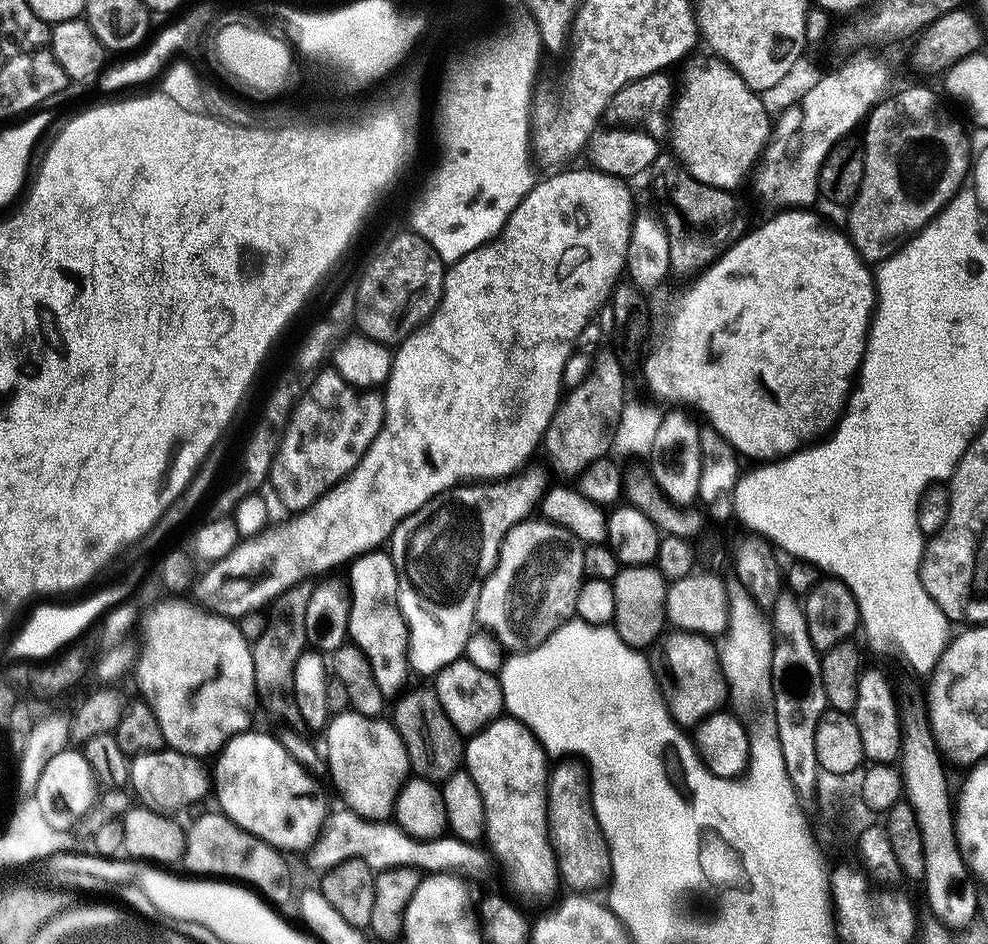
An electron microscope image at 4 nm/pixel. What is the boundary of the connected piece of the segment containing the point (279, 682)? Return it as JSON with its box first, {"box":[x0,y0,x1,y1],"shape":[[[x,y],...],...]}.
{"box":[251,582,313,726],"shape":[[[301,582],[288,588],[277,596],[266,608],[264,629],[258,638],[251,641],[252,661],[254,662],[254,678],[259,707],[265,708],[284,726],[293,720],[299,721],[298,706],[294,698],[294,666],[298,658],[305,652],[306,638],[306,602],[310,602],[313,585]]]}

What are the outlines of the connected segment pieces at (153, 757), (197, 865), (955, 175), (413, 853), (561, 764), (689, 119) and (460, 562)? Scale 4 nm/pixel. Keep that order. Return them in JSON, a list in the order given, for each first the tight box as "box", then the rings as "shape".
[{"box":[128,750,210,814],"shape":[[[161,750],[158,752],[144,752],[140,756],[131,757],[128,765],[128,784],[143,807],[152,812],[165,814],[183,813],[191,803],[198,803],[205,799],[210,792],[210,772],[203,768],[201,761],[194,756],[187,756],[181,752]]]},{"box":[182,810,294,906],"shape":[[[208,810],[204,817],[191,821],[184,833],[182,864],[200,878],[223,878],[255,890],[272,906],[291,905],[294,900],[288,885],[288,864],[281,849],[239,828],[219,810]]]},{"box":[846,88,972,262],"shape":[[[904,88],[901,92],[894,92],[885,95],[863,121],[862,186],[847,209],[849,212],[846,235],[857,252],[868,262],[888,259],[920,229],[926,227],[967,180],[972,162],[969,133],[964,133],[963,126],[936,101],[936,96],[930,89]]]},{"box":[307,811,493,882],"shape":[[[333,811],[324,820],[323,827],[307,849],[308,864],[316,874],[329,872],[343,860],[366,862],[366,866],[370,866],[375,873],[384,872],[388,868],[415,868],[421,874],[451,872],[453,876],[468,882],[484,880],[492,872],[493,853],[479,843],[467,844],[451,834],[419,840],[403,832],[394,822],[367,820],[357,812],[339,811]]]},{"box":[548,758,612,894],"shape":[[[560,758],[551,765],[548,773],[548,840],[556,856],[559,879],[572,887],[569,889],[584,894],[592,890],[588,888],[596,888],[609,879],[612,870],[610,850],[594,814],[590,777],[579,759]]]},{"box":[670,58,773,190],"shape":[[[719,58],[692,64],[684,72],[684,89],[679,89],[670,108],[671,151],[680,157],[681,164],[698,182],[706,182],[715,188],[736,190],[744,179],[753,175],[760,163],[768,138],[772,134],[773,121],[768,120],[768,108],[763,104],[761,93],[753,92],[731,66]]]},{"box":[390,474,545,677],"shape":[[[517,474],[495,482],[469,482],[442,492],[410,514],[390,537],[390,555],[398,576],[398,606],[408,627],[408,666],[413,673],[435,677],[450,662],[465,655],[467,640],[474,632],[476,603],[480,587],[500,556],[500,544],[507,532],[529,515],[544,495],[545,485],[523,480]]]}]

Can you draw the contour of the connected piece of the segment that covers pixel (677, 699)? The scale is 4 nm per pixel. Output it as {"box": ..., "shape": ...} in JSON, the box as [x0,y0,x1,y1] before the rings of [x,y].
{"box":[654,631,730,730],"shape":[[[665,631],[659,641],[660,657],[654,660],[654,675],[660,685],[660,696],[668,707],[673,722],[685,730],[695,729],[707,716],[725,707],[724,699],[730,696],[728,681],[720,669],[720,654],[709,637],[696,632]]]}

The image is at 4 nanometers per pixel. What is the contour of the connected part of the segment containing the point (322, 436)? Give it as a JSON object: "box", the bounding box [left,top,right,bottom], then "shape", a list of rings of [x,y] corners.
{"box":[270,370,384,514],"shape":[[[321,370],[296,403],[288,417],[288,427],[280,437],[276,463],[270,473],[270,488],[272,484],[281,506],[289,508],[292,514],[302,512],[318,502],[318,498],[322,498],[322,494],[330,491],[339,480],[345,480],[366,454],[370,442],[374,442],[383,421],[384,398],[379,391],[353,388],[334,370]]]}

